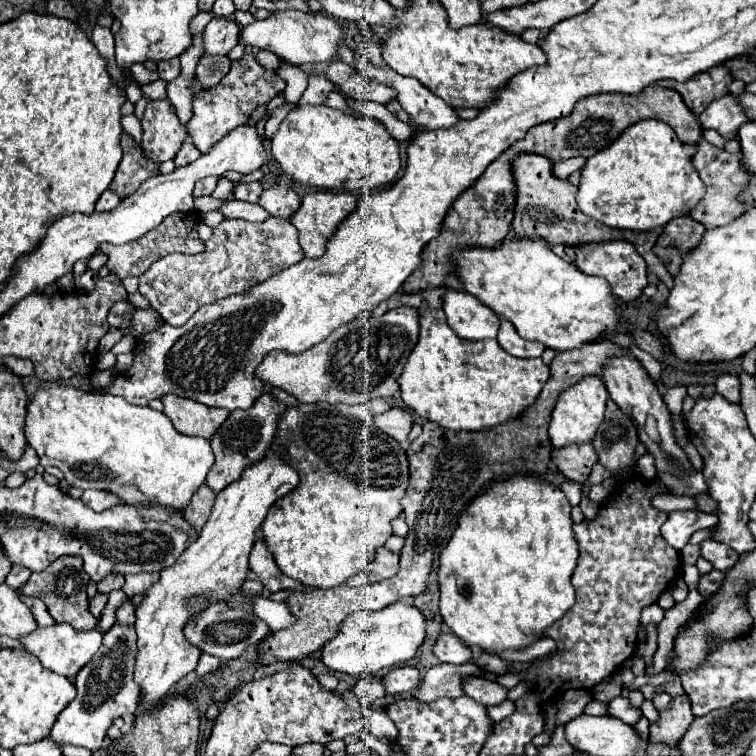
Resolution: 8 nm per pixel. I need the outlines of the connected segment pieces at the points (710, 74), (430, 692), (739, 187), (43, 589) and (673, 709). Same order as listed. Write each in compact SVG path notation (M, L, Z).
M714 67L714 71L704 71L702 75L694 75L694 79L688 79L686 83L676 81L662 81L662 87L676 89L688 109L696 115L700 115L714 99L720 99L728 93L728 85L732 83L732 75L726 67Z
M474 663L466 665L436 665L426 671L418 691L412 695L412 699L418 699L420 703L432 703L440 697L460 697L464 695L462 683L466 677L482 677L484 673L478 671Z
M700 141L698 153L694 155L692 165L698 169L700 179L706 185L706 195L690 211L690 217L694 217L698 223L706 227L718 227L718 225L728 225L732 219L736 219L748 209L736 201L736 197L748 187L748 173L740 165L740 155L730 155L724 149L710 145L708 141Z
M66 555L66 557L56 559L50 567L46 567L46 571L32 573L30 579L22 585L22 593L28 597L42 599L48 607L48 613L52 615L56 623L70 623L78 631L90 631L96 627L98 619L94 619L94 615L90 615L88 611L88 597L86 597L88 581L90 577L84 571L82 557Z
M672 697L670 707L660 711L660 717L654 723L650 723L648 739L650 739L650 743L676 745L692 721L694 721L694 715L690 711L690 699Z

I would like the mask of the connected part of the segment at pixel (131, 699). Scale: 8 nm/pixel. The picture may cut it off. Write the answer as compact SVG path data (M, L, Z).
M114 623L110 631L104 633L102 647L98 649L98 655L90 659L82 671L78 671L74 685L76 685L76 697L70 701L68 707L62 709L58 715L50 737L60 745L76 745L86 749L98 749L106 737L106 729L112 725L116 717L122 715L134 715L138 705L138 685L134 683L134 655L136 649L136 633L132 625L120 625Z

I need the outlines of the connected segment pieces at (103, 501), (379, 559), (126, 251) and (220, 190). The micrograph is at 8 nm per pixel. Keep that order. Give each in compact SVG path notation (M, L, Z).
M84 491L80 499L84 505L88 505L90 509L94 509L98 513L120 503L120 499L116 495L110 495L108 491Z
M382 547L378 549L376 559L366 569L350 577L346 583L352 587L362 587L366 583L378 583L382 579L390 579L394 573L398 573L398 555Z
M192 211L192 213L174 213L174 215L166 217L162 221L162 225L158 225L154 231L146 233L144 237L140 237L136 241L130 241L126 245L120 245L120 247L114 247L110 243L102 243L100 251L108 255L108 269L112 273L116 273L118 279L140 277L142 273L146 273L150 269L150 265L156 259L162 259L164 255L204 251L204 243L198 239L198 223L200 223L200 215L196 211Z
M222 177L222 179L218 179L218 187L214 189L214 193L212 193L212 197L214 199L228 199L230 195L232 195L232 191L234 191L234 183L230 181L230 179L226 179L226 177Z

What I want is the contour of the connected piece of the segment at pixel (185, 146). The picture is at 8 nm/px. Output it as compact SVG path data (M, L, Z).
M188 137L188 139L182 143L182 147L180 147L178 155L174 157L174 163L176 163L176 167L184 167L184 165L188 165L188 163L196 161L198 157L200 157L200 151L192 145L192 139Z

